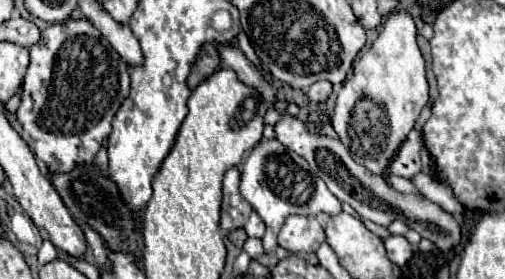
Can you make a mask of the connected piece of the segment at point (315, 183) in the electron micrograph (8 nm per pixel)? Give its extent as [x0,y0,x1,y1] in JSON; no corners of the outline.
[239,139,341,253]

